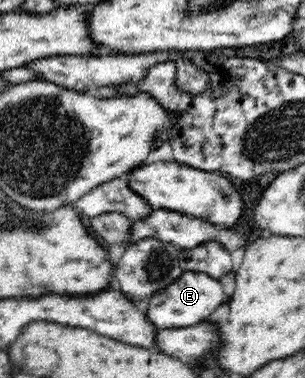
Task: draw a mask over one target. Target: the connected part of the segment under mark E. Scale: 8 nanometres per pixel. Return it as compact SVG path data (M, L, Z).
M183 271L172 284L149 297L144 315L156 328L184 328L197 325L208 318L212 312L228 302L222 284L214 277L208 276L204 271Z

